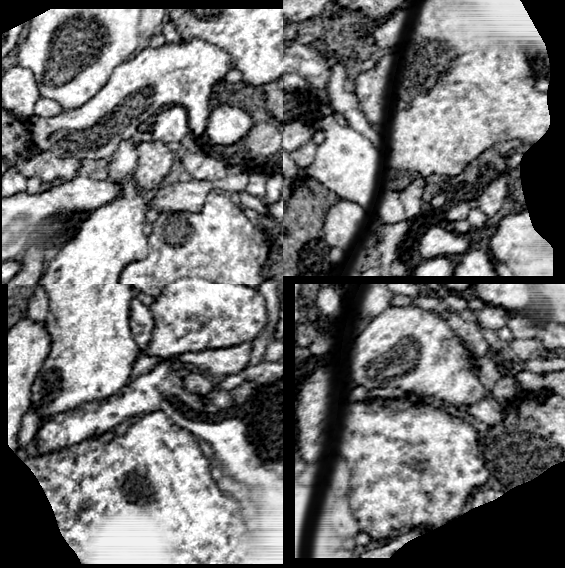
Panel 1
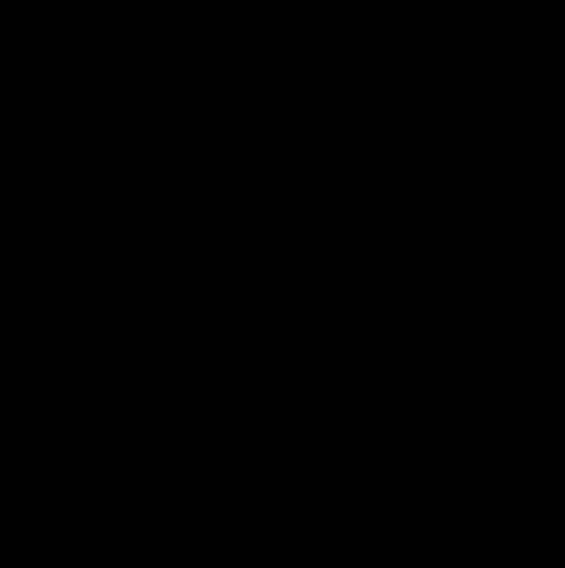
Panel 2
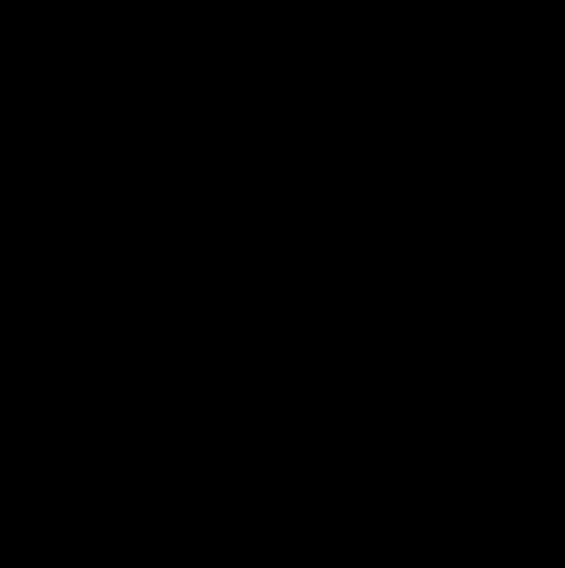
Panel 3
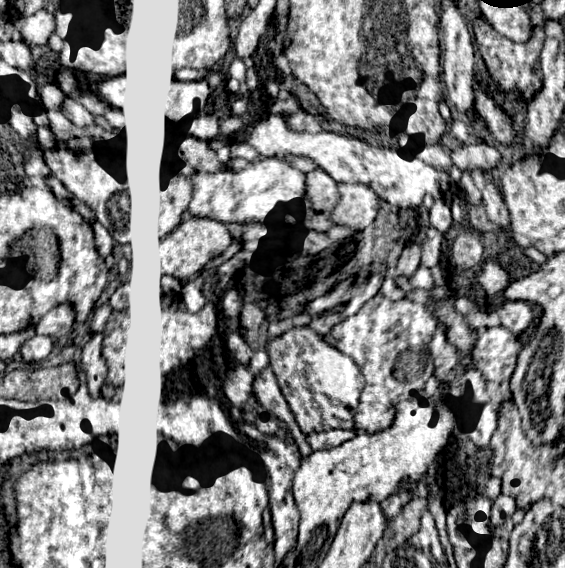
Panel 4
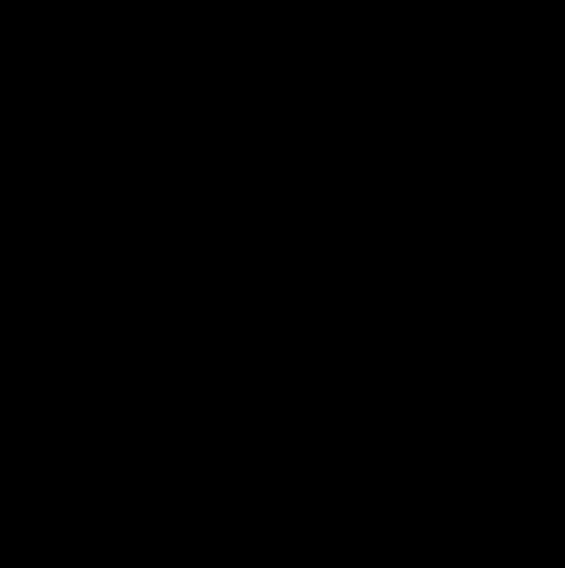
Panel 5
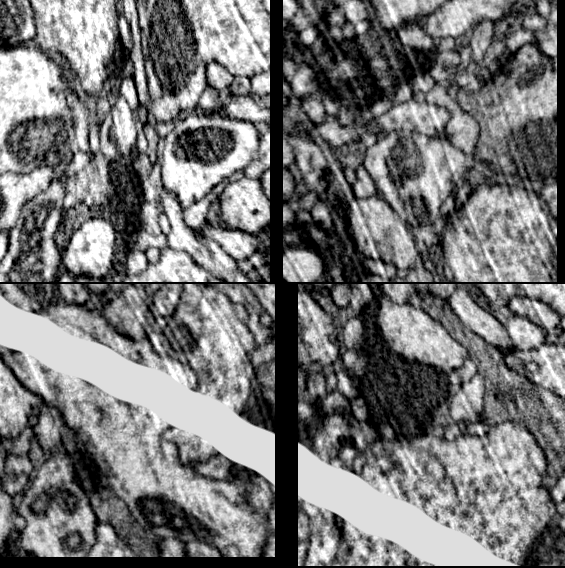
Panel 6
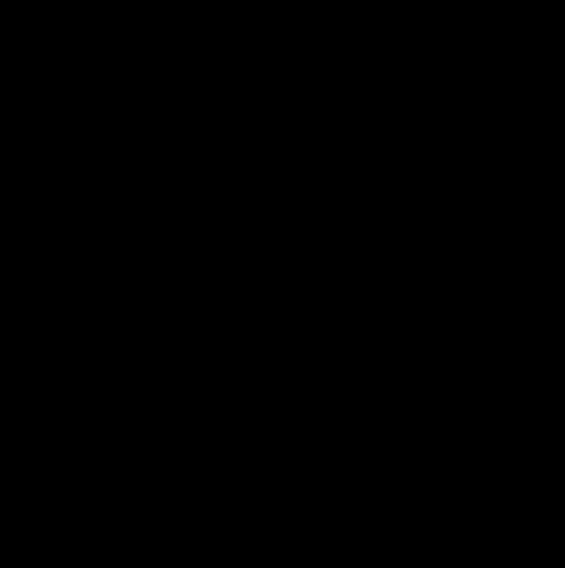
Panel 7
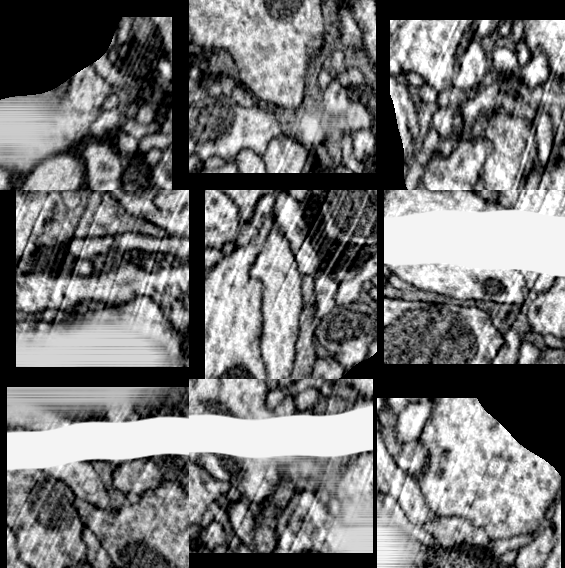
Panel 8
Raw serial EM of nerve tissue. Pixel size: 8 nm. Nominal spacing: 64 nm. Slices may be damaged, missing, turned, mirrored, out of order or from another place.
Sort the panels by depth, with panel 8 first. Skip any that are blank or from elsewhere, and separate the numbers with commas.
8, 4, 1, 6

